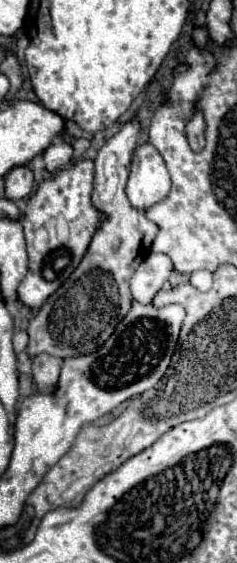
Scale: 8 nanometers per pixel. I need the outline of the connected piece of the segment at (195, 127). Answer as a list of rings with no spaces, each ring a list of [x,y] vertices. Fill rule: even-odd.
[[[196,113],[196,115],[188,121],[188,125],[186,125],[188,143],[190,143],[190,147],[192,147],[194,151],[200,151],[200,149],[204,147],[204,127],[206,127],[206,123],[204,123],[202,113]]]

